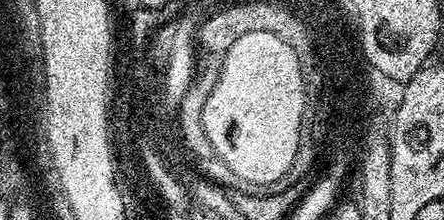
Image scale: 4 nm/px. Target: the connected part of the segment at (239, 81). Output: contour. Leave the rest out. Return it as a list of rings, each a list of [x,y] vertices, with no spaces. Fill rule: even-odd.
[[[248,32],[248,36],[240,36],[240,40],[236,40],[236,44],[232,44],[226,53],[220,80],[216,80],[216,88],[212,88],[208,104],[204,104],[204,132],[218,159],[230,169],[235,179],[250,182],[251,187],[268,185],[280,180],[292,168],[300,144],[301,105],[298,64],[290,47],[282,45],[278,38],[270,37],[270,34]]]

